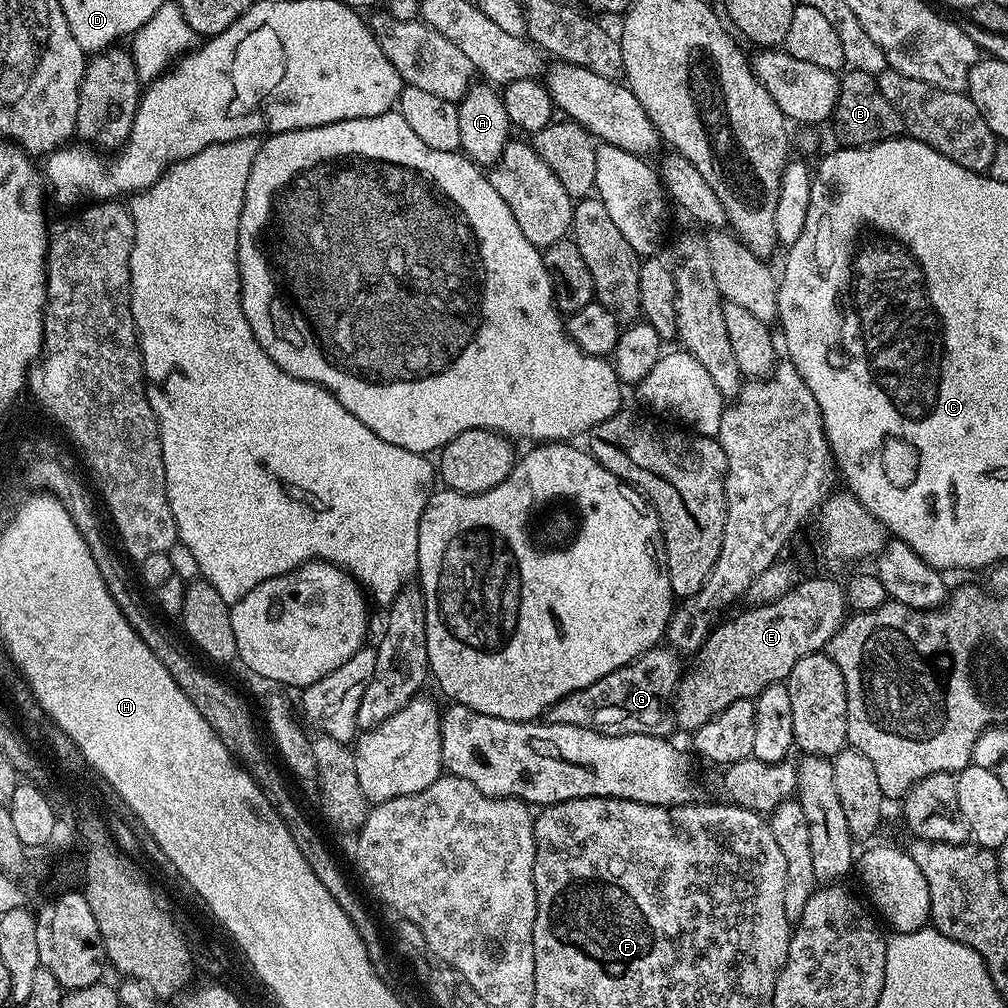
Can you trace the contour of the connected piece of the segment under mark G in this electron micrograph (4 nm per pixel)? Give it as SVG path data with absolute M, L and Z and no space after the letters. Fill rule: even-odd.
M657 646L648 652L643 652L637 660L632 660L626 666L598 678L590 686L582 690L574 690L554 702L548 708L546 720L549 724L562 726L582 726L582 730L594 730L598 734L621 736L622 734L646 734L647 736L671 737L674 732L674 697L676 687L680 685L682 667L681 657L671 647Z

